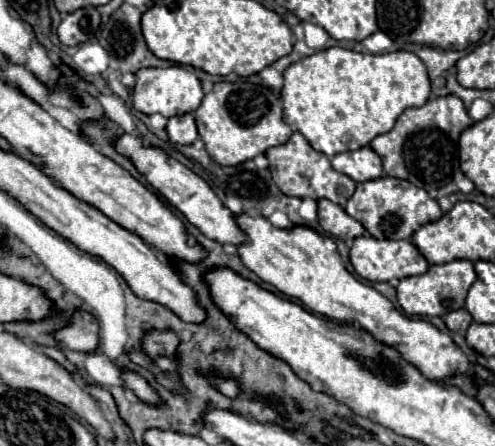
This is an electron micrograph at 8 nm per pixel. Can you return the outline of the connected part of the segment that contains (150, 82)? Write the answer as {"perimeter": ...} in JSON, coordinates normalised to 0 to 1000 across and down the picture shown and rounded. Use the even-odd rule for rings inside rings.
{"perimeter":[[[347,146],[335,155],[315,155],[315,150],[283,155],[275,164],[275,191],[267,200],[271,244],[283,253],[295,253],[295,258],[323,253],[331,262],[352,262],[352,258],[384,253],[384,249],[400,244],[408,217],[412,217],[408,191],[404,191],[392,155],[376,146]]]}

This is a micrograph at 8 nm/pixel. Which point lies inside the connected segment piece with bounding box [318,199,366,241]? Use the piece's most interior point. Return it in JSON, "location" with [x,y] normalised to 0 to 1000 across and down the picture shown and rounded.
{"location":[673,491]}

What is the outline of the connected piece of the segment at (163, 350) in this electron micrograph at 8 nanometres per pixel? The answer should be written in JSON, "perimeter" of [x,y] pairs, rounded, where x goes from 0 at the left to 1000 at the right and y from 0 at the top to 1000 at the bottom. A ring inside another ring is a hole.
{"perimeter":[[[307,742],[307,747],[295,747],[291,769],[287,769],[291,787],[303,800],[315,800],[315,796],[347,800],[352,787],[356,787],[356,774],[360,774],[360,751],[347,747],[347,742]]]}

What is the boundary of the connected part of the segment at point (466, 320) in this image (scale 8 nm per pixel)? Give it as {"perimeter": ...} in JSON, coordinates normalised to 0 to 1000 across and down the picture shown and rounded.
{"perimeter":[[[925,693],[925,697],[913,697],[913,702],[897,706],[897,724],[909,742],[941,742],[945,729],[954,724],[954,711],[941,693]]]}

